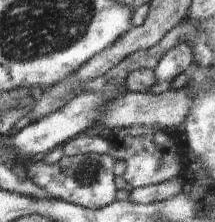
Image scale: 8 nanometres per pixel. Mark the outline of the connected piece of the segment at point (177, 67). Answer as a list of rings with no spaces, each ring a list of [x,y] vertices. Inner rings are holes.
[[[181,42],[171,48],[158,61],[153,69],[157,82],[172,82],[178,74],[184,72],[193,63],[193,50],[195,43]]]

